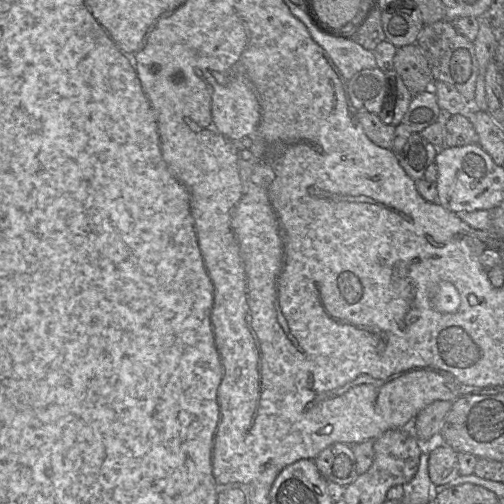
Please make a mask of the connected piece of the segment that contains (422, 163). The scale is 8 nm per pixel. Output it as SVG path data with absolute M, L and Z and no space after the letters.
M411 133L403 149L396 153L400 166L413 180L422 179L427 167L435 161L438 148L419 133Z

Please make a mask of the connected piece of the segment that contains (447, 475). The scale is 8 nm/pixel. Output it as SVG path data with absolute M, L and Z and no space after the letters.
M449 445L432 450L428 458L428 474L434 485L447 484L459 476L457 452Z

